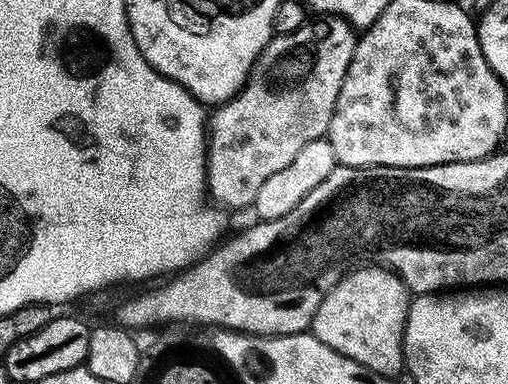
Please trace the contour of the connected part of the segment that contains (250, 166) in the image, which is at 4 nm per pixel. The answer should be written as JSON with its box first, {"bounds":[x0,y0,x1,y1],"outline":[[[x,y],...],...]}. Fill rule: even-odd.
{"bounds":[207,17,357,210],"outline":[[[342,17],[315,19],[315,22],[313,21],[305,23],[301,28],[292,33],[281,33],[272,36],[270,43],[266,45],[261,51],[261,55],[255,61],[255,66],[251,68],[251,73],[248,75],[245,84],[243,84],[243,88],[230,101],[225,101],[222,105],[218,106],[212,112],[215,113],[212,117],[210,114],[209,140],[207,143],[207,191],[210,200],[224,210],[243,209],[246,205],[247,208],[254,206],[257,191],[261,191],[261,183],[265,183],[265,179],[269,179],[269,175],[277,175],[277,171],[289,167],[289,163],[293,163],[293,158],[296,157],[297,151],[301,151],[301,147],[305,147],[305,143],[313,143],[314,141],[320,140],[326,134],[329,123],[333,119],[333,111],[337,103],[337,95],[341,91],[341,83],[345,79],[345,71],[353,59],[357,33]]]}

